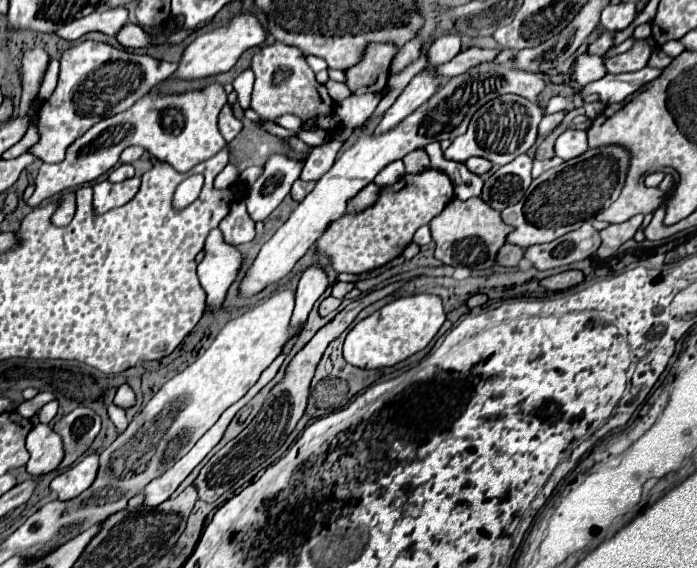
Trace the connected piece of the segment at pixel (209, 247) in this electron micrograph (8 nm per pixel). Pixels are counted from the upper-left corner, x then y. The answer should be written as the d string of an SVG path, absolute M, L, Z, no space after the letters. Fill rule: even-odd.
M213 229L205 241L205 257L197 265L197 275L207 293L207 305L211 309L221 307L241 263L243 255L223 241L219 229Z

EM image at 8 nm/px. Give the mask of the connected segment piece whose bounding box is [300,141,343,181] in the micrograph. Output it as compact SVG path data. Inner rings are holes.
M327 141L327 143L315 147L305 161L305 167L302 169L300 178L303 181L311 181L311 179L317 181L323 173L327 173L331 169L335 155L341 149L341 145L343 145L341 141Z

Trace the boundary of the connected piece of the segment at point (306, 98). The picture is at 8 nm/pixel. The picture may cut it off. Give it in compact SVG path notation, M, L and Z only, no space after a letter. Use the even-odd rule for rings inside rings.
M273 43L263 47L263 51L253 59L255 87L251 95L251 109L261 119L279 119L281 115L295 115L303 123L321 117L333 115L335 101L329 97L325 85L317 83L313 69L307 65L305 55L291 45Z

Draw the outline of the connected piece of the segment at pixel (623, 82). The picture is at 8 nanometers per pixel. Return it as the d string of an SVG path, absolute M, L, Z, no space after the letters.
M651 67L633 71L633 73L619 73L619 75L607 73L603 79L593 81L593 83L581 87L577 93L583 99L589 97L589 95L593 95L593 93L597 93L597 95L601 95L601 101L605 105L609 105L609 103L621 103L627 95L635 93L645 83L653 81L655 77L659 77L659 73L661 73L659 69L651 69Z

